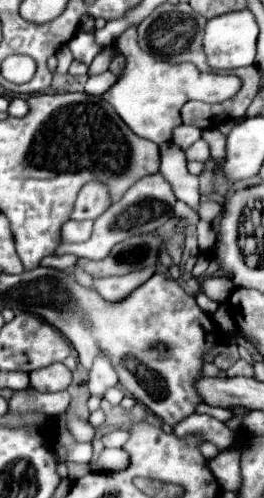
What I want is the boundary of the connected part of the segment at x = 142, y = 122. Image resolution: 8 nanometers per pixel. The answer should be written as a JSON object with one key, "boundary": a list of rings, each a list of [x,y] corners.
{"boundary":[[[129,27],[115,41],[115,49],[125,55],[125,69],[117,83],[103,95],[105,101],[113,105],[119,117],[129,125],[129,129],[149,139],[157,145],[171,141],[171,131],[181,125],[179,109],[187,101],[205,101],[210,104],[221,103],[233,97],[241,89],[241,79],[237,75],[225,73],[205,73],[193,63],[161,63],[145,53],[137,43],[137,27]]]}

